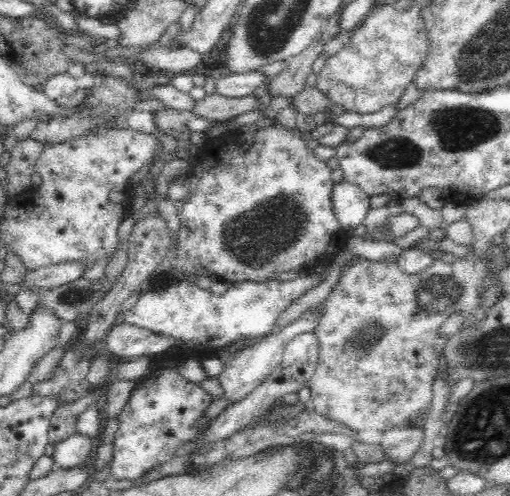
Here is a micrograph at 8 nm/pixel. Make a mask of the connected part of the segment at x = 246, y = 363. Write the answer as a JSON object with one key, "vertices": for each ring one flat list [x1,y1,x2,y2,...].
{"vertices":[[319,303,315,307,307,309,301,317,293,321,289,325,283,328,276,328,271,334,262,337,262,341,256,344,253,348,246,348,241,351,239,355,235,355,233,359,227,361,222,360,222,373,218,375,221,389,223,389,223,395,225,399,229,399,232,403,241,401,246,395,249,395,260,383,263,383,264,379,267,379,267,375,279,366,282,360,282,354,287,346,287,343,294,339,301,333,315,332,315,329,321,323,324,317,324,305]]}

